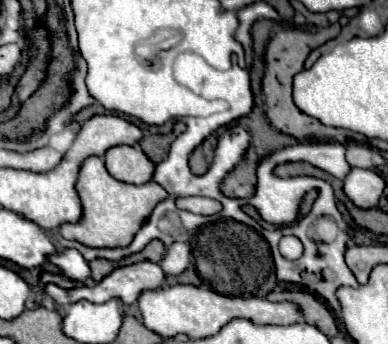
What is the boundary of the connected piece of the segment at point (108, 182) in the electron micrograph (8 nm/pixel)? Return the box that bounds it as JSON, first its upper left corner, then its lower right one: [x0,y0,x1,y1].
[60,156,168,248]

